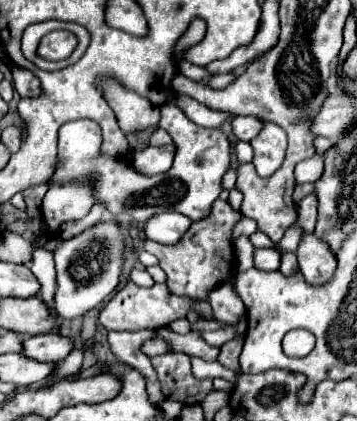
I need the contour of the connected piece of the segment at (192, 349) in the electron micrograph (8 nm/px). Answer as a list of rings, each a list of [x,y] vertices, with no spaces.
[[[161,327],[161,329],[155,331],[155,337],[165,339],[171,351],[201,357],[201,359],[205,359],[205,361],[215,361],[217,355],[219,355],[219,349],[207,345],[207,343],[199,337],[199,331],[191,331],[191,333],[187,333],[187,335],[179,335],[179,333],[171,331],[169,327]]]

